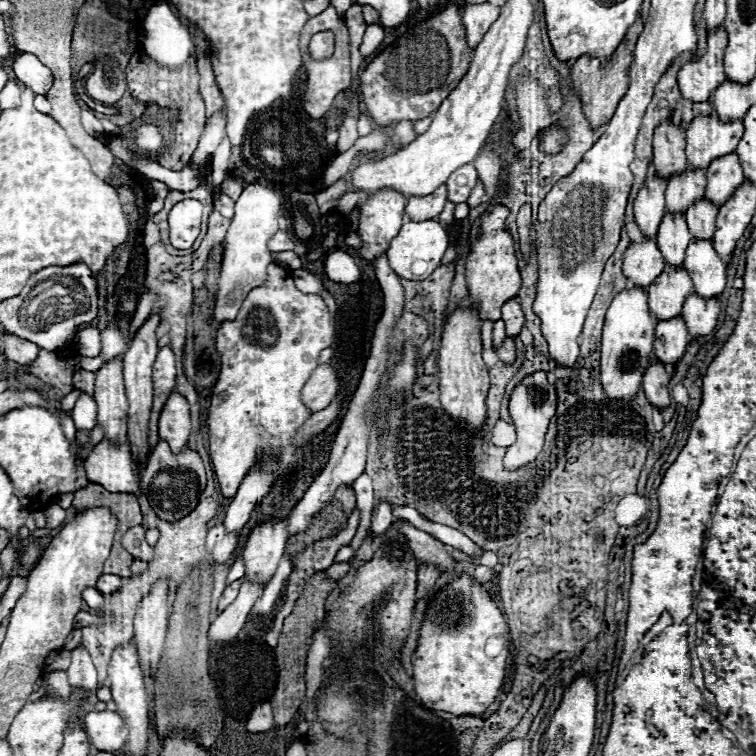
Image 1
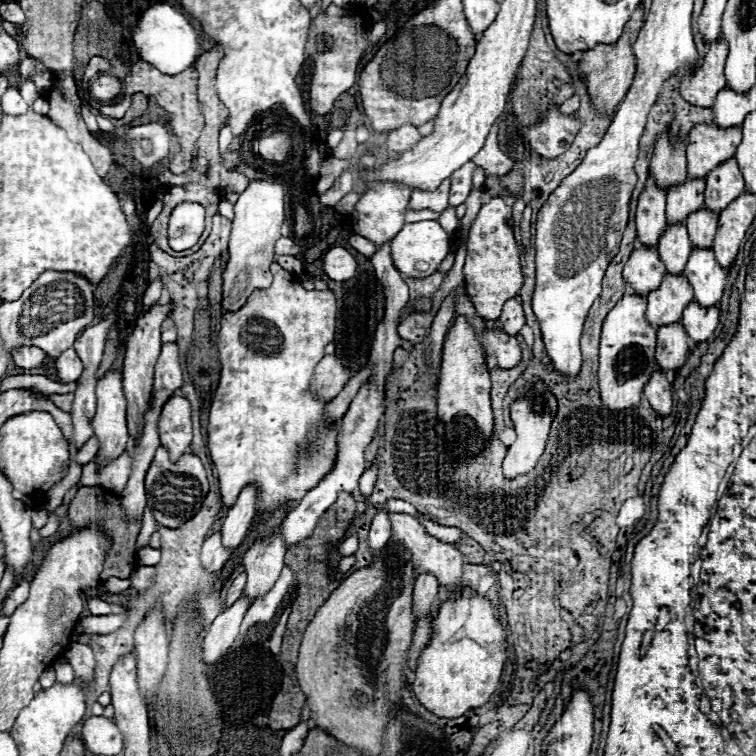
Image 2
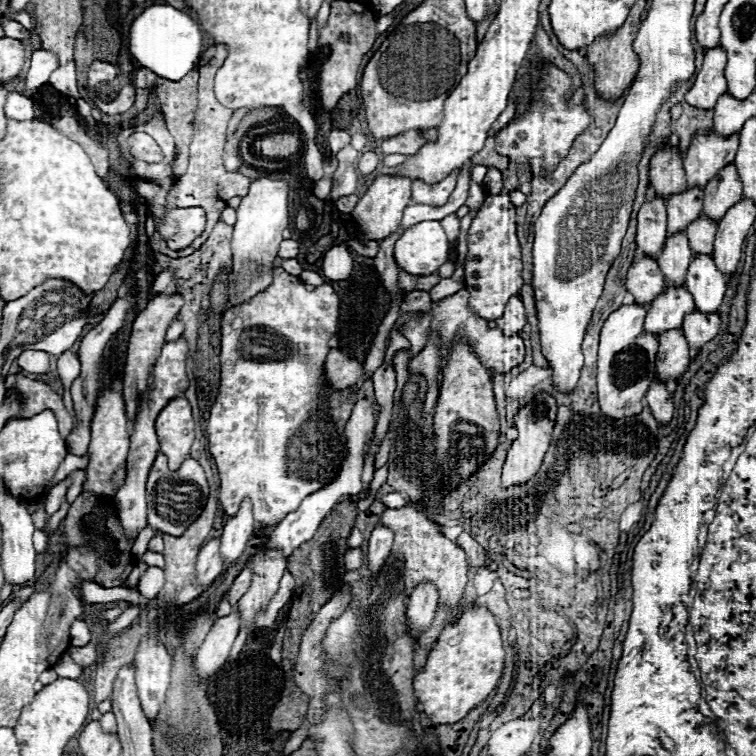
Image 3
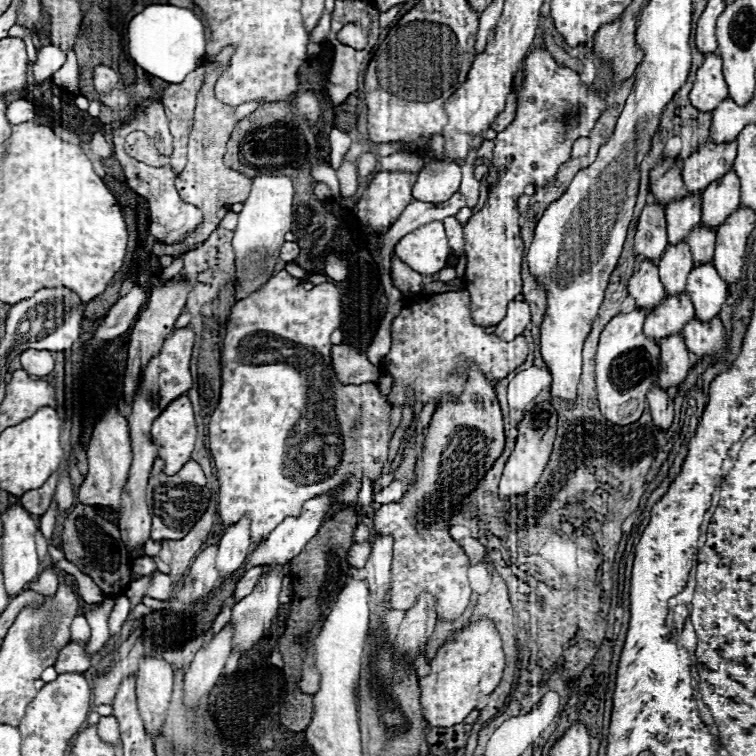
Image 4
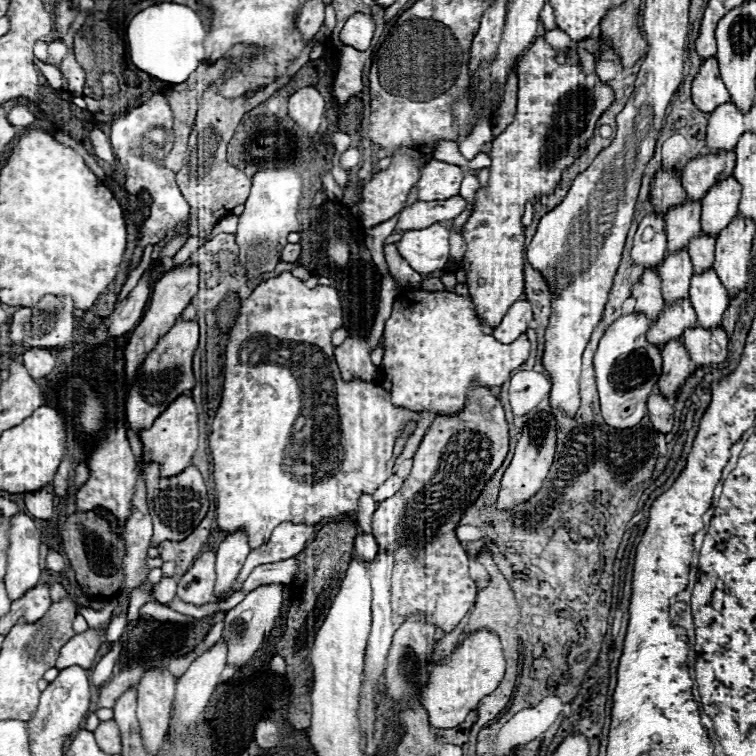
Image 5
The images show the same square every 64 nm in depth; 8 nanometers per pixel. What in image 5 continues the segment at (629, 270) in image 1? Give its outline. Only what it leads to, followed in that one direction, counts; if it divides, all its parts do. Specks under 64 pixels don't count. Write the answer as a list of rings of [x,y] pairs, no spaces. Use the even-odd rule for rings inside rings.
[[[644,268],[640,280],[632,286],[632,296],[636,298],[636,312],[646,314],[648,320],[656,320],[664,308],[660,278],[656,270]]]

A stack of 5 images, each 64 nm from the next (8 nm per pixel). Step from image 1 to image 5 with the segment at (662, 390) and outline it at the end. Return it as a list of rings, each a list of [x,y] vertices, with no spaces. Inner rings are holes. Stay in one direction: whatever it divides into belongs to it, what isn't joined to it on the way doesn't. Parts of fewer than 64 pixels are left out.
[[[652,392],[652,396],[648,396],[648,414],[650,414],[652,426],[658,432],[664,432],[666,434],[666,432],[672,430],[674,408],[666,400],[666,396],[662,396],[660,392]]]

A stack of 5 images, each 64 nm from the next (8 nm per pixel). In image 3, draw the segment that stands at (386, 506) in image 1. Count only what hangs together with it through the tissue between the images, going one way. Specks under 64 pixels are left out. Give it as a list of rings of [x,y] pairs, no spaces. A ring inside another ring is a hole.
[[[382,522],[376,524],[376,528],[370,534],[368,540],[368,568],[372,572],[372,576],[376,576],[380,572],[380,568],[386,564],[386,558],[390,554],[390,546],[392,546],[392,530],[388,526],[384,526]]]

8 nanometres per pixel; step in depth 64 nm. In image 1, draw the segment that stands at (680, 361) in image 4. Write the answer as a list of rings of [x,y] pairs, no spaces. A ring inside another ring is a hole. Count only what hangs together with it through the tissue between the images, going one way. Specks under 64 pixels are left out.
[[[680,316],[676,320],[660,320],[656,324],[654,354],[662,364],[676,364],[690,342],[688,328]]]

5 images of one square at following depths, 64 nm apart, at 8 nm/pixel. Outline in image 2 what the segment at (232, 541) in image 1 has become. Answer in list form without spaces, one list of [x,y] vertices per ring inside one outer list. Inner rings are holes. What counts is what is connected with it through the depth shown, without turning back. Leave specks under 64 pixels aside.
[[[214,532],[206,538],[204,546],[202,546],[202,564],[208,572],[220,572],[222,566],[228,562],[230,552],[228,548],[224,548],[222,544],[222,534]]]

